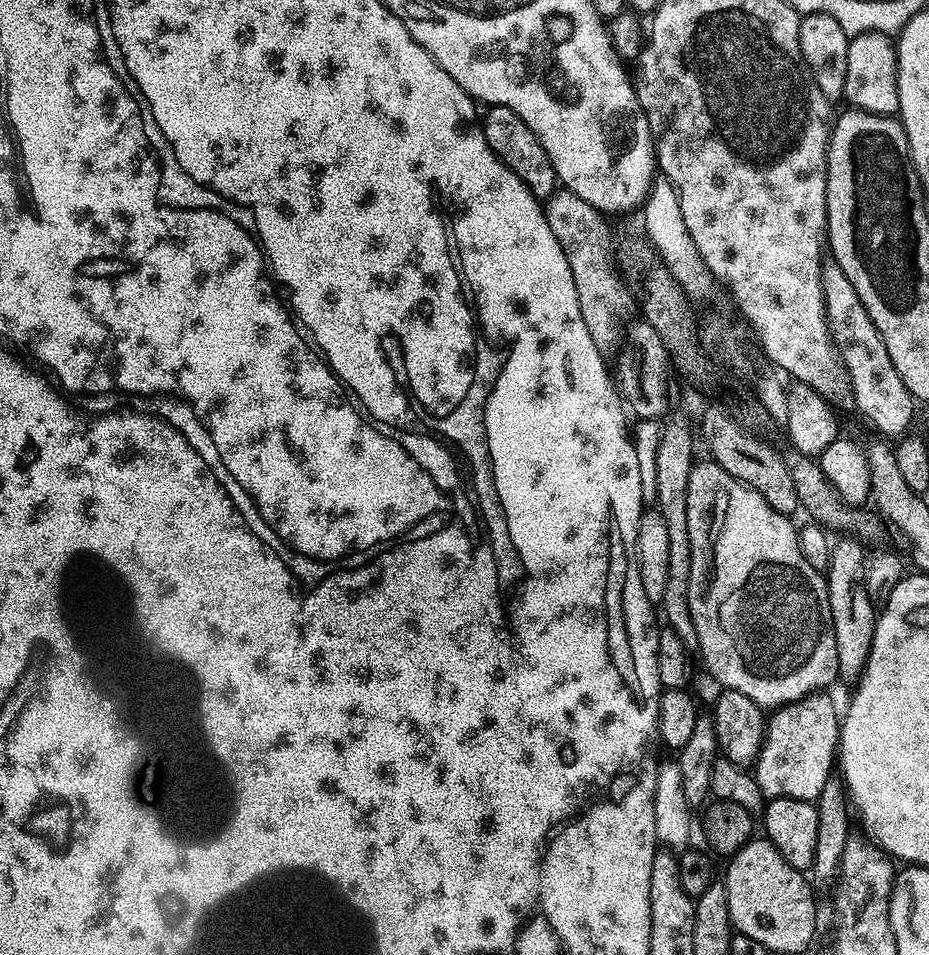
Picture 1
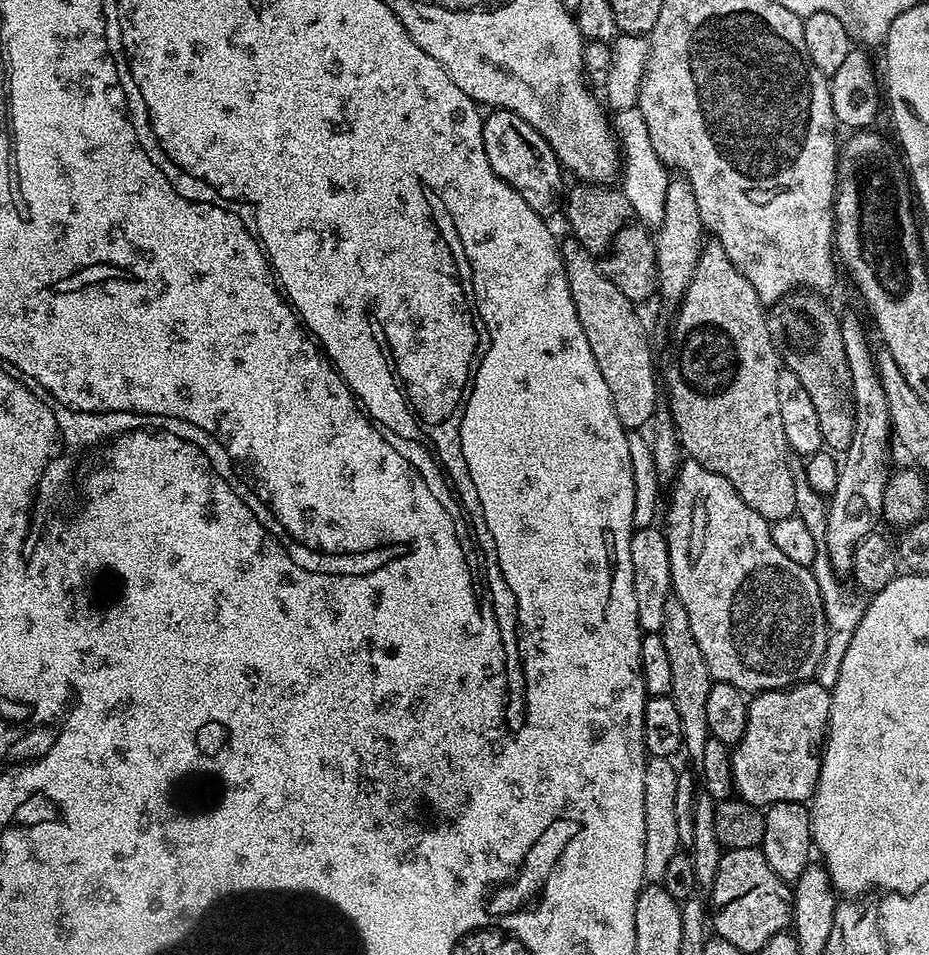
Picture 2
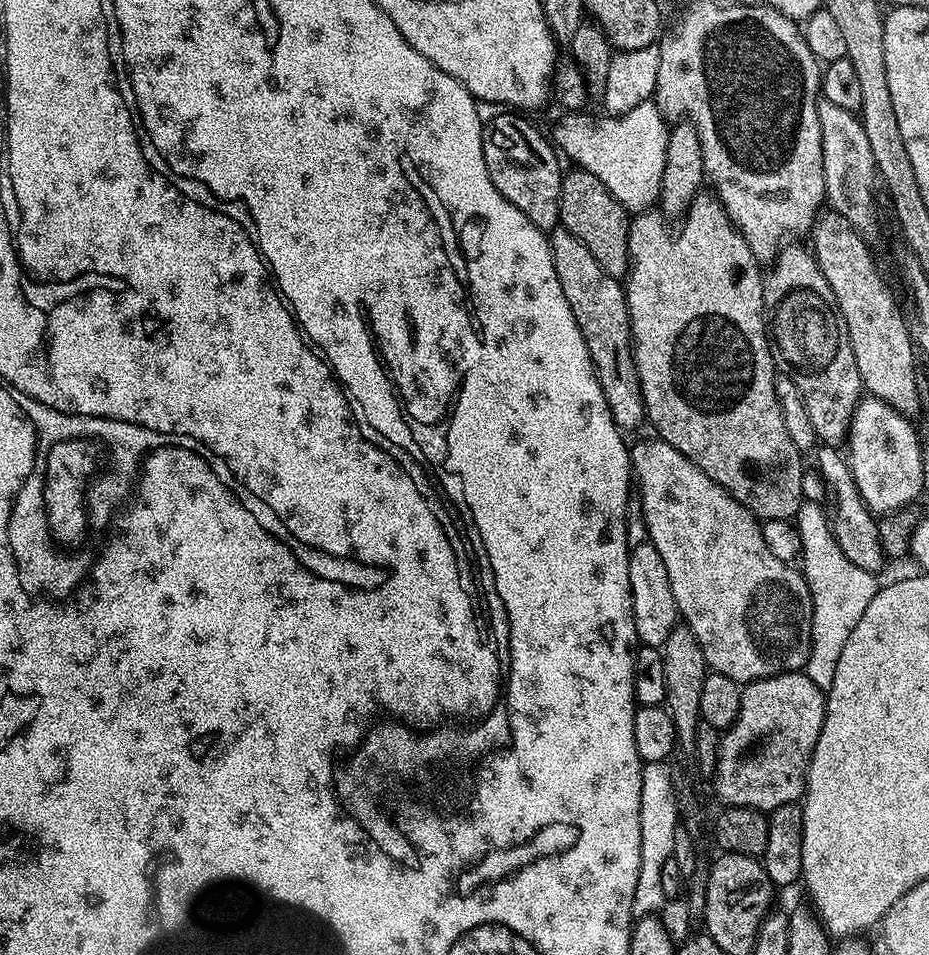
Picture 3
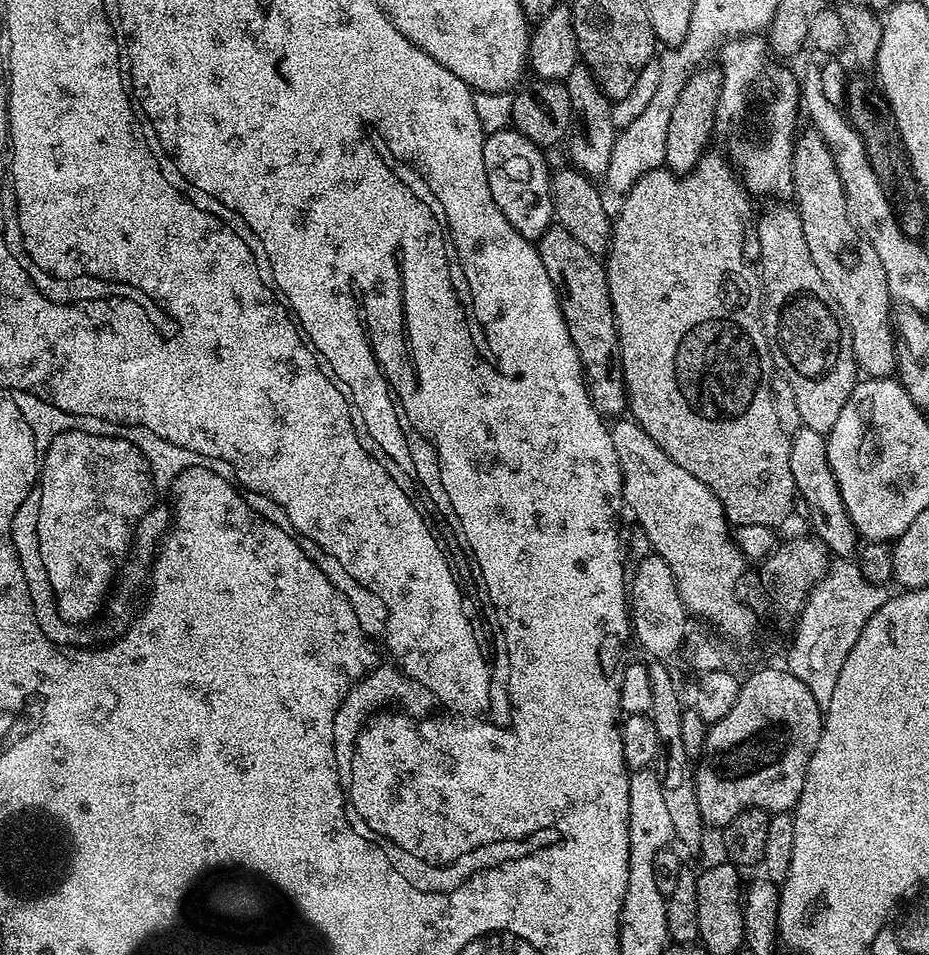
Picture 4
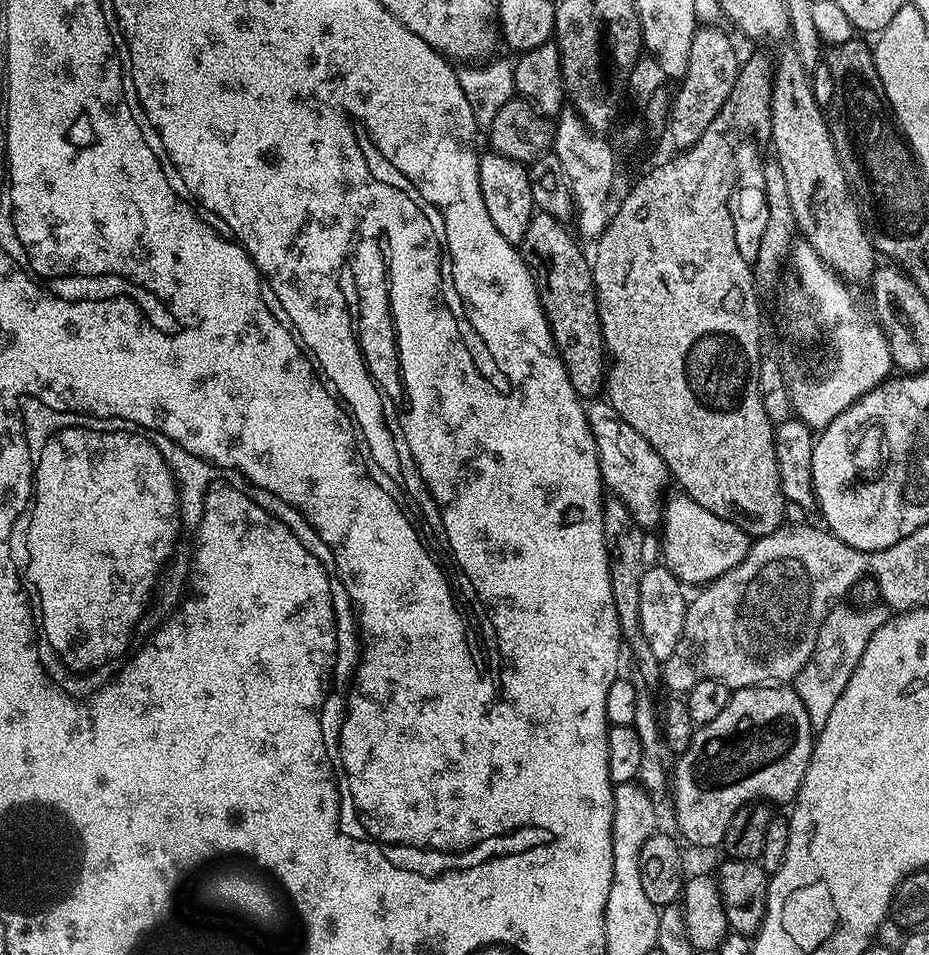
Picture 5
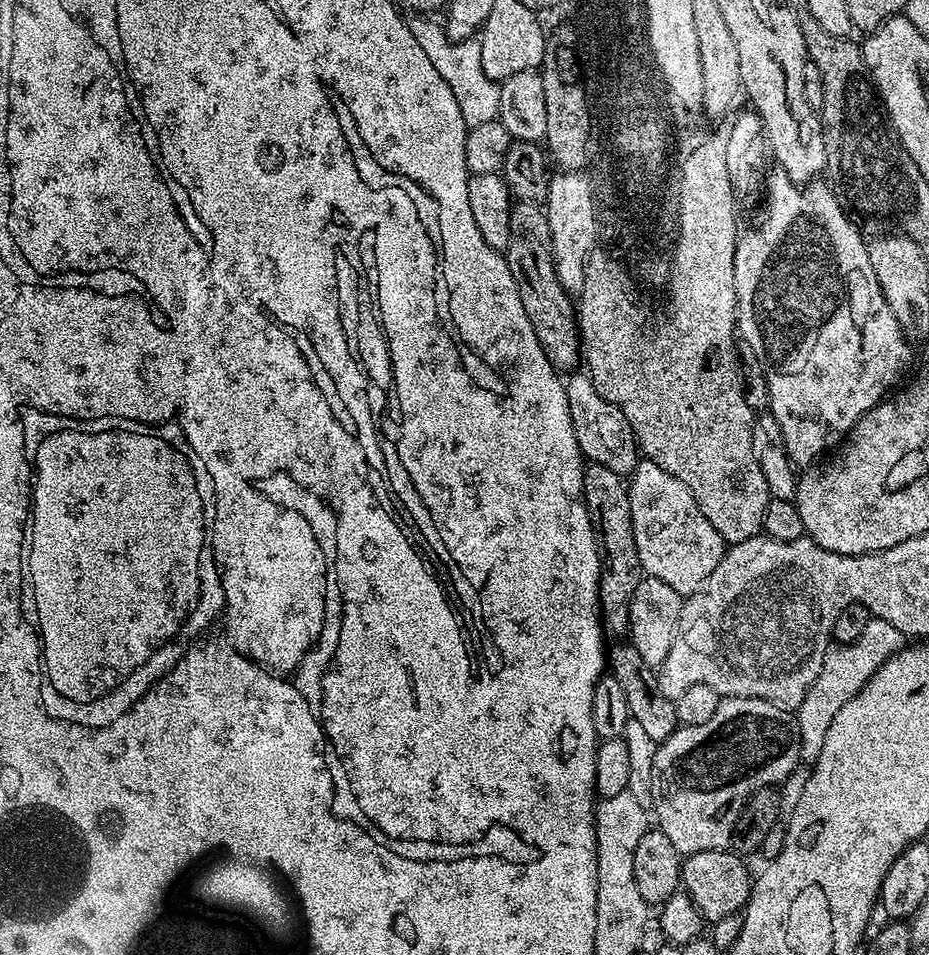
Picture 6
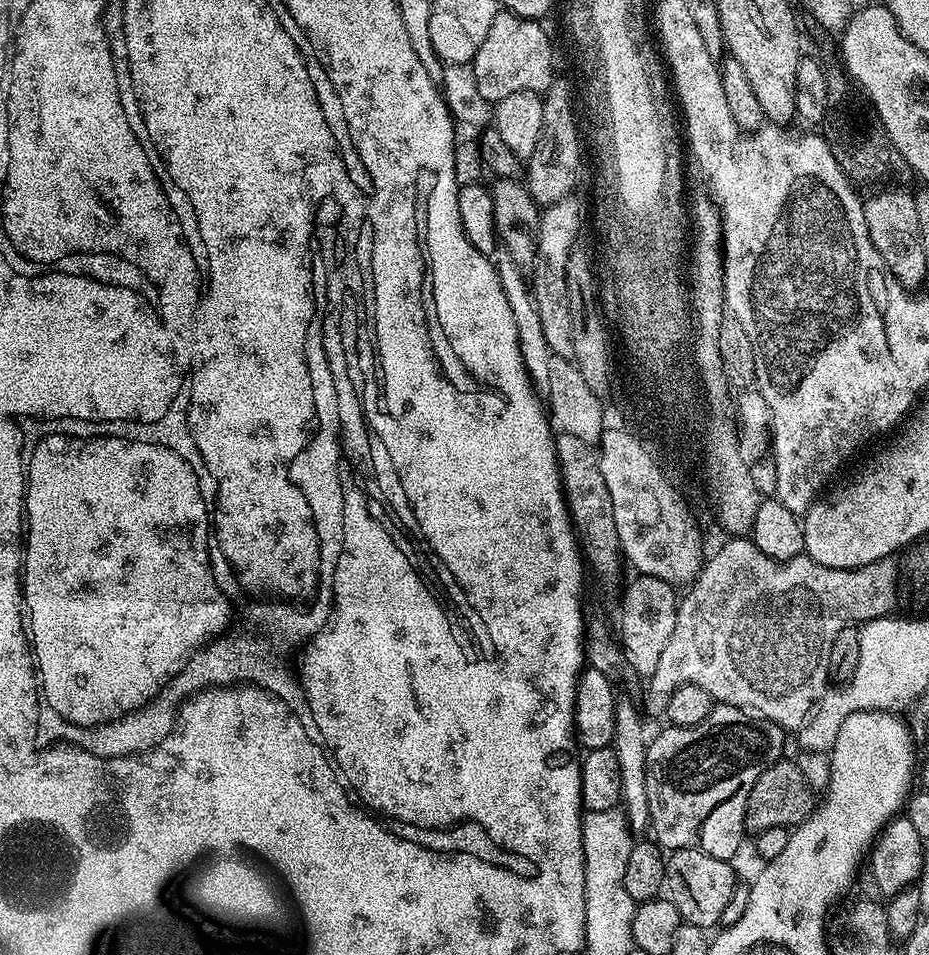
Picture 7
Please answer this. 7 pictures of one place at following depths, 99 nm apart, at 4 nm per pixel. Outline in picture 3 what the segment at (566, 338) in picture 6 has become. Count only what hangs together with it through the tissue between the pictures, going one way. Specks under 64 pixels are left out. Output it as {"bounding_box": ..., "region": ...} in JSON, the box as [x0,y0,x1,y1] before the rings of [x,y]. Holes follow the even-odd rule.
{"bounding_box":[550,226,646,434],"region":[[[562,226],[551,229],[550,243],[554,270],[558,274],[558,282],[562,282],[562,294],[566,294],[566,302],[570,302],[578,330],[582,330],[582,338],[596,368],[596,377],[604,391],[608,411],[621,433],[629,434],[640,423],[643,425],[646,417],[638,370],[632,357],[632,327],[624,297],[624,284],[617,277],[604,272],[594,254],[590,254],[590,250],[586,250],[586,246],[582,246],[582,242],[578,242],[578,238],[574,238],[574,234]]]}

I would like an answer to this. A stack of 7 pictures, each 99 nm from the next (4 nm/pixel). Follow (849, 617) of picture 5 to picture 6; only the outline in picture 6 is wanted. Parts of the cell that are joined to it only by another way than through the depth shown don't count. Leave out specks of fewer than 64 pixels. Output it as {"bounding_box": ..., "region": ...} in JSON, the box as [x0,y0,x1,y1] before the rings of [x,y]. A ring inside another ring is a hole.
{"bounding_box":[795,618,906,765],"region":[[[873,618],[862,630],[862,638],[852,644],[829,647],[824,655],[822,670],[818,678],[814,678],[814,686],[806,694],[799,708],[795,709],[796,725],[800,731],[800,758],[805,765],[815,765],[818,754],[822,754],[822,742],[826,742],[826,730],[830,730],[830,722],[834,722],[834,714],[870,682],[870,678],[887,662],[905,647],[906,637],[890,622]]]}

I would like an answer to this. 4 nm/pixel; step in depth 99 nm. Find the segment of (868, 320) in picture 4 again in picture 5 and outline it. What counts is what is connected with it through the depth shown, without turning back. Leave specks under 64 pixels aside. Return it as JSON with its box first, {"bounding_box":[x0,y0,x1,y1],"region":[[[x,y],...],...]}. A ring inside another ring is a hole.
{"bounding_box":[771,54,878,285],"region":[[[792,54],[782,57],[780,61],[777,59],[774,64],[771,132],[772,144],[776,147],[774,159],[782,166],[782,174],[786,174],[786,190],[790,194],[790,206],[794,210],[797,229],[802,236],[804,232],[803,239],[820,255],[822,262],[833,268],[846,282],[856,285],[863,280],[864,283],[871,281],[872,273],[878,267],[878,253],[872,246],[869,229],[864,229],[864,220],[856,209],[857,201],[854,199],[854,193],[848,187],[848,179],[838,162],[825,109],[814,98],[809,73]]]}

